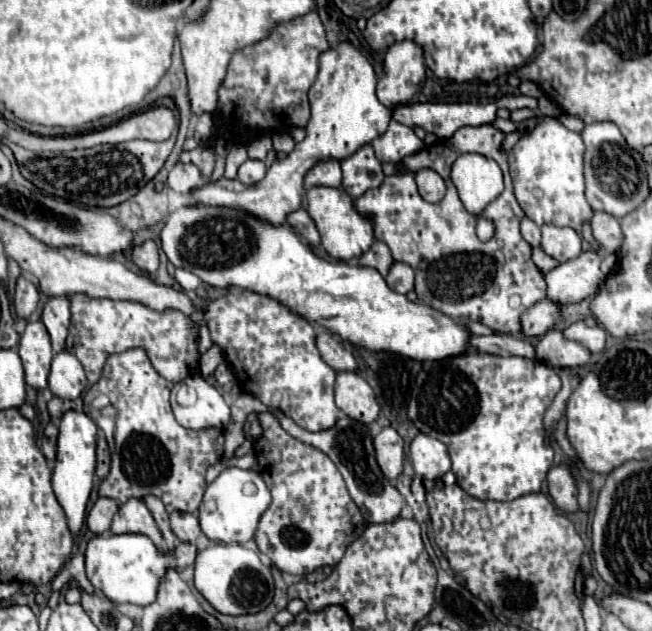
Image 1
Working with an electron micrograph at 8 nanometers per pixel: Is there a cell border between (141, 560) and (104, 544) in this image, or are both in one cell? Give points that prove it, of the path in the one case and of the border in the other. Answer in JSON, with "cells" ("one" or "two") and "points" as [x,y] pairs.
{"cells":"one","points":[[140,549]]}

